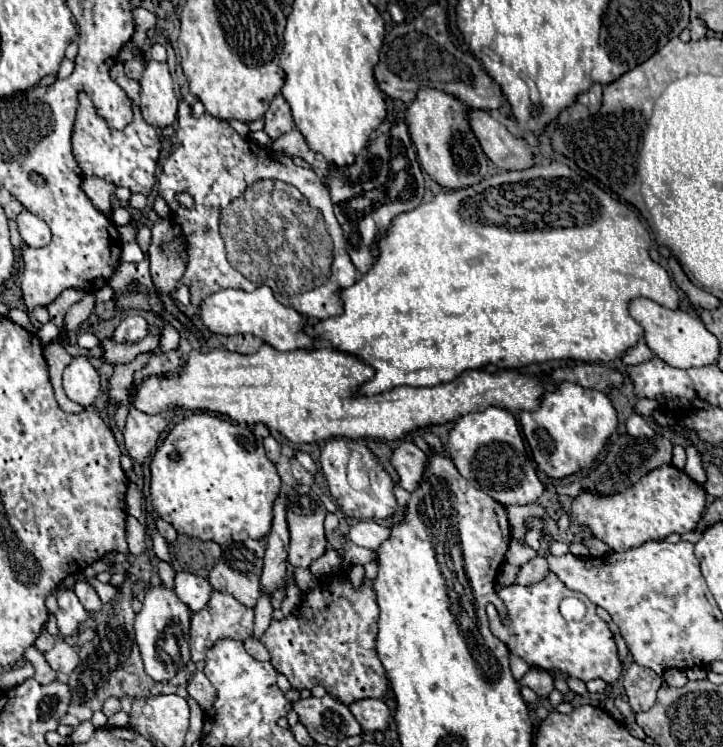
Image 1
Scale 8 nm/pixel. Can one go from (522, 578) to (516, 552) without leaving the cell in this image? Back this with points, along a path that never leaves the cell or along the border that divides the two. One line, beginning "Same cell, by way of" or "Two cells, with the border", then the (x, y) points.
Two cells, with the border (520, 567), (528, 563), (528, 561), (534, 559), (534, 557), (536, 557), (538, 553)

